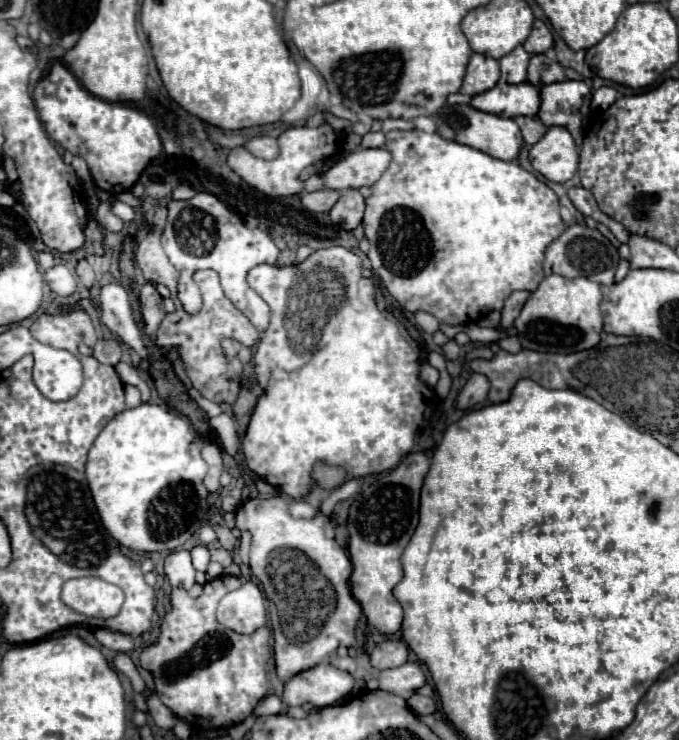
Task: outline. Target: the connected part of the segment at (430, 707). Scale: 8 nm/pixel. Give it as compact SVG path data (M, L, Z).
M414 694L414 696L408 700L408 706L410 706L416 714L434 714L434 710L436 710L434 700L428 698L428 696L422 696L422 694Z

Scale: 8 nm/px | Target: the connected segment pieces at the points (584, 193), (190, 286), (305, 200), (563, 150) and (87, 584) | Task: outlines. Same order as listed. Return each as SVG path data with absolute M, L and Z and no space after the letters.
M572 186L572 188L568 190L568 198L572 200L572 204L574 204L584 216L592 216L594 220L598 220L598 222L602 222L602 224L610 224L610 222L612 222L604 212L600 212L600 208L598 208L592 192L588 192L586 188L582 188L582 186Z
M188 276L188 282L178 284L178 298L184 304L184 310L190 314L194 314L200 308L200 292L196 292L192 276Z
M318 190L318 192L308 192L302 194L302 206L310 212L330 212L330 208L336 204L340 198L338 190Z
M550 128L528 154L536 172L550 182L568 182L578 170L578 150L566 128Z
M94 576L68 580L62 586L62 600L74 612L94 618L112 618L122 608L120 588Z

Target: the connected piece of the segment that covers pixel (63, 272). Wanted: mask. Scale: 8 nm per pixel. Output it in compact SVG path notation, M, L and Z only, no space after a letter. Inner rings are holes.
M58 264L50 270L46 270L44 276L46 276L48 288L58 296L70 296L76 290L76 284L78 284L76 274L70 268L66 268L64 264Z

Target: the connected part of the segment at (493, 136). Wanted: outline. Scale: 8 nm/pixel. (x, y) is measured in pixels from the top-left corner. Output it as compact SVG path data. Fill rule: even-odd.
M446 104L436 114L436 128L438 134L446 140L454 140L458 144L466 144L470 148L476 148L484 154L490 154L500 160L514 160L522 148L522 134L518 124L512 118L502 118L496 114L480 112L472 108L470 104Z

